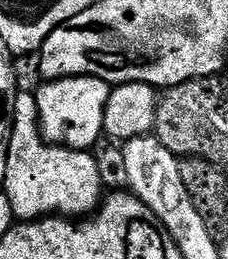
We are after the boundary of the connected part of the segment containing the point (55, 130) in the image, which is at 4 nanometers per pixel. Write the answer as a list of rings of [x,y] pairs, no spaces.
[[[82,75],[68,79],[52,79],[34,92],[39,110],[37,124],[48,143],[56,147],[68,147],[74,151],[91,151],[94,143],[104,138],[105,105],[109,105],[112,84],[97,77]]]

